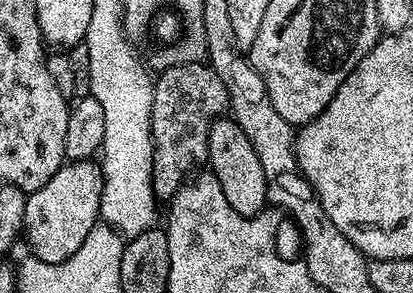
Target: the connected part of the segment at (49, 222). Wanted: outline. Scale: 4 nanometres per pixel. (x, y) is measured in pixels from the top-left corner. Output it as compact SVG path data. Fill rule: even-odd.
M90 159L64 163L41 188L25 199L23 236L27 238L30 255L44 263L57 264L79 250L80 244L97 225L101 211L102 172L100 165Z

